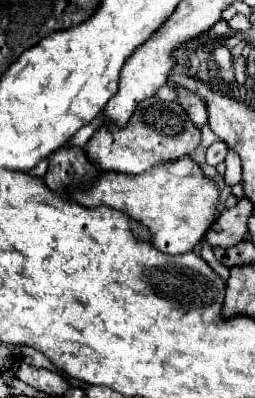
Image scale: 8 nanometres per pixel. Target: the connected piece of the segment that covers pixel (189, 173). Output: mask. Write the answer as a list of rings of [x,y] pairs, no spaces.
[[[189,157],[157,165],[155,169],[149,169],[141,175],[101,171],[91,187],[79,189],[75,193],[69,191],[67,197],[83,207],[107,205],[123,211],[129,219],[137,221],[149,231],[151,245],[155,249],[169,255],[193,251],[193,247],[203,239],[205,231],[215,221],[215,207],[219,203],[217,185],[211,179],[203,177],[197,163],[193,163]]]

